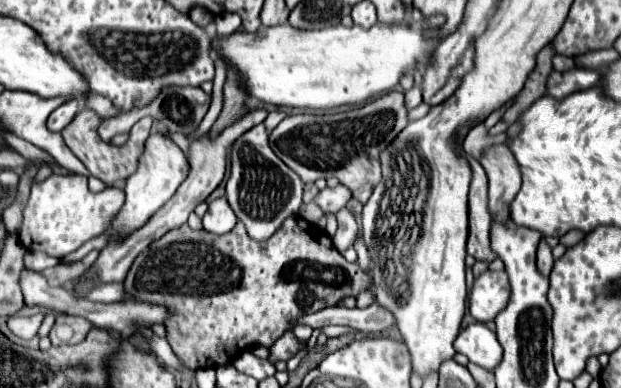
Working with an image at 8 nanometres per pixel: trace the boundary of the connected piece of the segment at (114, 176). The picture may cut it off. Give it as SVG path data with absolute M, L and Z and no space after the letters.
M82 109L82 111L74 117L74 121L62 131L62 137L64 137L66 145L72 149L72 153L88 167L88 171L90 171L94 177L98 177L100 181L104 181L104 183L110 185L110 187L112 187L112 185L122 185L122 183L136 171L138 159L140 159L140 155L142 155L142 151L144 151L144 143L146 143L148 135L150 135L152 117L140 119L140 121L130 129L128 141L126 141L122 147L108 145L108 143L104 143L104 141L98 137L96 129L98 129L100 121L102 121L102 119L100 119L94 111Z

